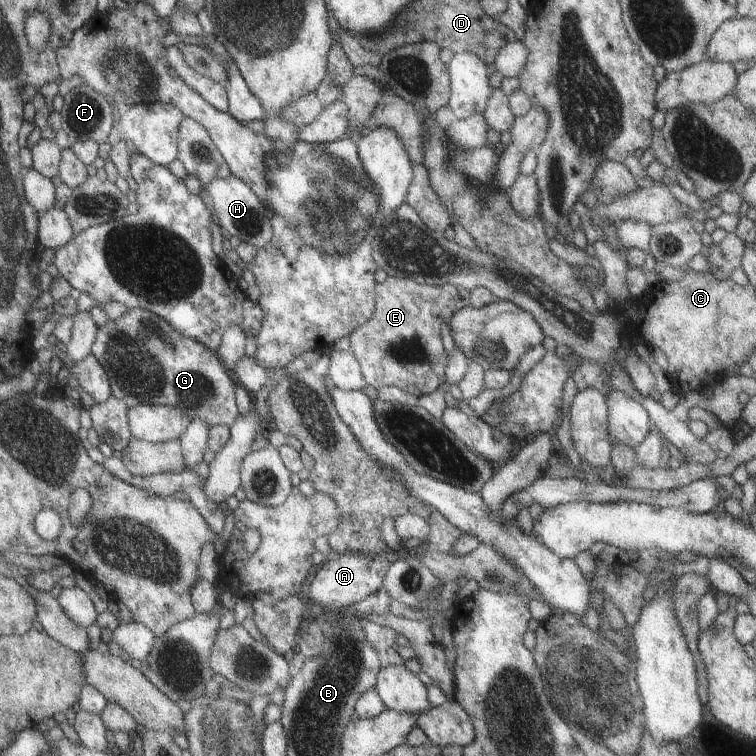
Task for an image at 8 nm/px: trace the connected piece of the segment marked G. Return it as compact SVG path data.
M132 307L118 319L110 318L101 326L93 354L111 374L114 395L125 400L131 407L140 405L168 405L184 407L193 420L204 419L212 426L235 424L240 416L240 394L236 394L236 385L230 368L221 355L199 340L194 340L172 326L168 319L148 309Z

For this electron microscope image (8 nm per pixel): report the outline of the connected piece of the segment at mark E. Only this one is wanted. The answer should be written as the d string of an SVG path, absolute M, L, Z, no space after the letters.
M386 277L384 282L377 283L375 286L375 295L375 313L372 318L348 335L349 351L359 362L365 383L377 390L382 386L397 386L419 398L434 392L445 382L444 375L449 361L449 356L442 345L442 335L440 335L442 326L448 324L449 318L456 310L468 306L469 290L450 283L424 285L412 279Z

